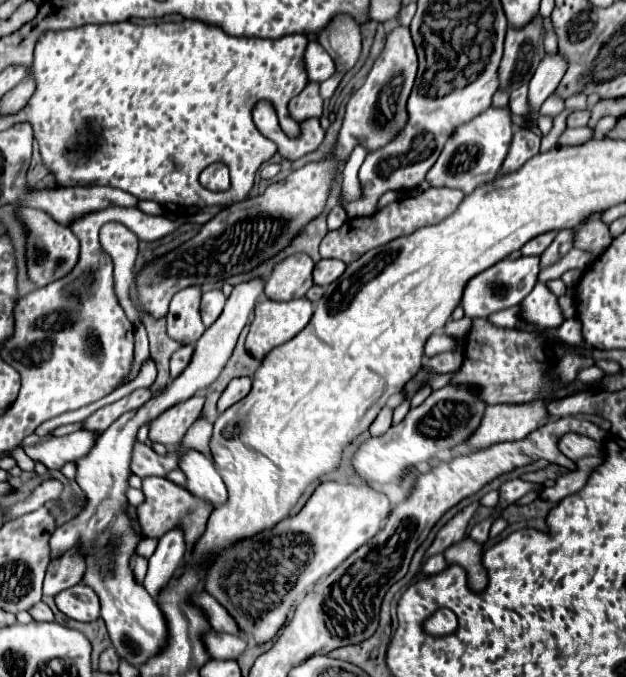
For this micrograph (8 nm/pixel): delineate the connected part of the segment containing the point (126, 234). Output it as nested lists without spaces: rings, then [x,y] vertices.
[[[106,223],[99,232],[99,241],[102,249],[112,257],[114,263],[114,289],[124,309],[126,317],[138,325],[140,309],[132,299],[132,285],[134,285],[134,261],[138,255],[138,237],[122,223]]]

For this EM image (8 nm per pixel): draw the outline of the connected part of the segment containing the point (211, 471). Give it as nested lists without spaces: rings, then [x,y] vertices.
[[[182,449],[178,467],[184,471],[186,489],[192,495],[202,497],[212,505],[222,505],[228,499],[222,477],[218,475],[212,459],[204,453],[196,453],[194,449]]]

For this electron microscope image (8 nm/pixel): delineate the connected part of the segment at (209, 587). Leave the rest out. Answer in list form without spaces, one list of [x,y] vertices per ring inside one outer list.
[[[338,481],[320,483],[298,515],[286,517],[272,531],[262,531],[250,539],[240,541],[240,545],[234,545],[232,549],[220,553],[216,561],[208,567],[208,573],[204,577],[204,589],[228,609],[228,613],[240,625],[242,635],[252,635],[256,643],[270,641],[284,625],[292,601],[300,593],[308,591],[320,577],[332,573],[358,547],[368,543],[386,525],[390,511],[392,505],[386,493],[376,491],[364,483],[338,483]]]

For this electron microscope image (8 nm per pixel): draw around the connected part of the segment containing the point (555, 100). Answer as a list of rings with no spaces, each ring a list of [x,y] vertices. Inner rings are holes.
[[[550,95],[550,97],[542,103],[542,107],[540,107],[540,115],[544,115],[544,117],[556,117],[556,115],[560,115],[562,111],[564,111],[564,103],[562,103],[560,97],[554,97],[554,95]]]

